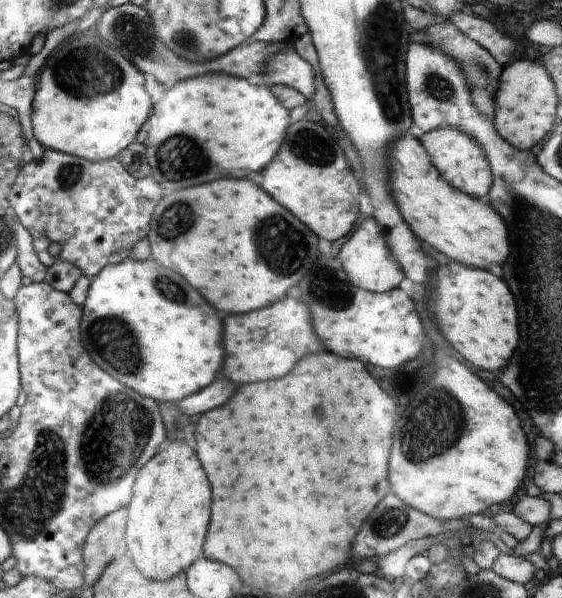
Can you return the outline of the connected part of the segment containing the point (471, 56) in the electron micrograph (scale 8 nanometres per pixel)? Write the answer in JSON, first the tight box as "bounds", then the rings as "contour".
{"bounds":[411,22,503,115],"contour":[[[442,22],[428,27],[425,31],[412,30],[411,33],[413,34],[413,42],[434,45],[442,52],[456,59],[467,78],[473,103],[481,111],[488,111],[493,115],[494,95],[496,94],[496,89],[499,87],[499,78],[503,69],[501,64],[498,64],[498,62],[492,58],[492,55],[487,50],[484,50],[477,42],[464,36],[464,34],[454,26],[454,23]]]}

